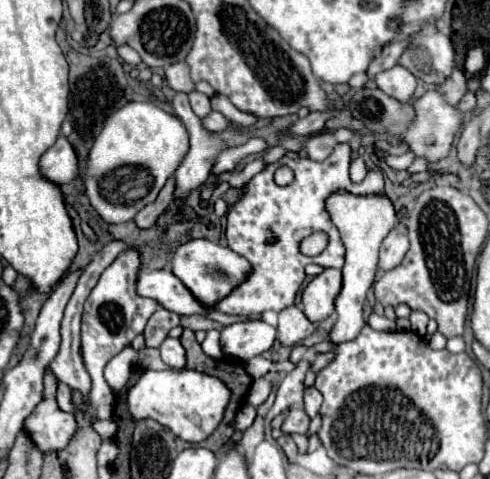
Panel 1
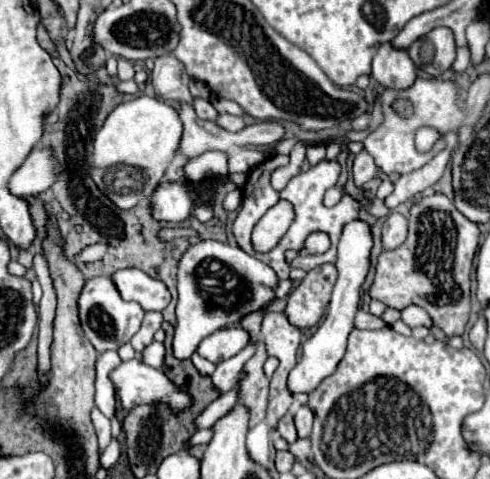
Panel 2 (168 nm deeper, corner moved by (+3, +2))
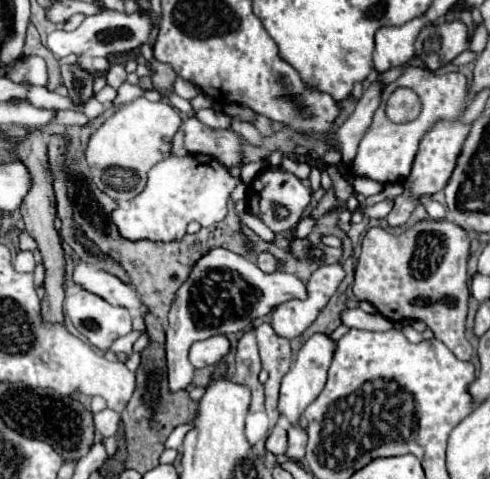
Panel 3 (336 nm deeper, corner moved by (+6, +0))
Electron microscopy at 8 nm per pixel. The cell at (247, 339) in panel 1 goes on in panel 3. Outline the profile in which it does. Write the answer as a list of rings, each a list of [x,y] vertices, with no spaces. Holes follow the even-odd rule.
[[[216,335],[204,341],[196,341],[190,347],[190,363],[196,369],[202,369],[206,365],[216,365],[230,349],[230,341],[224,335]]]

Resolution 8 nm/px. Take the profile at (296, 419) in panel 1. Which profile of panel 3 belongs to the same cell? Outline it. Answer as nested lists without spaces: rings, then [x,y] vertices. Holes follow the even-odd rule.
[[[276,425],[272,429],[272,433],[266,439],[266,451],[274,453],[274,455],[282,455],[286,453],[286,429],[282,425]]]

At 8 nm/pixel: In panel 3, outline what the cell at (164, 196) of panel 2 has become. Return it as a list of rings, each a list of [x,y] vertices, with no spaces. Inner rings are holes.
[[[168,155],[166,159],[162,159],[160,163],[156,163],[150,171],[148,171],[148,185],[144,187],[142,193],[138,193],[134,199],[130,199],[128,203],[116,207],[114,211],[110,211],[110,221],[118,227],[120,237],[128,239],[128,241],[160,241],[160,243],[172,243],[172,241],[180,241],[186,235],[186,227],[190,221],[198,221],[202,227],[212,227],[214,223],[222,221],[228,213],[228,199],[230,193],[234,191],[234,187],[240,181],[234,179],[226,167],[222,167],[222,163],[218,163],[214,157],[210,155]]]

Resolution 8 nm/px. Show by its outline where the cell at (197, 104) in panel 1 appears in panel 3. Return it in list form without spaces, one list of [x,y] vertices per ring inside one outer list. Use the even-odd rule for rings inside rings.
[[[200,109],[200,111],[196,113],[196,117],[198,117],[204,125],[208,125],[208,127],[212,127],[212,129],[230,129],[230,123],[232,123],[232,117],[230,117],[230,115],[218,113],[218,111],[214,111],[214,109]]]

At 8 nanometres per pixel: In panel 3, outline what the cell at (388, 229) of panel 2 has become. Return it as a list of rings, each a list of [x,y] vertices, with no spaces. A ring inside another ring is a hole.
[[[438,121],[420,141],[420,147],[418,147],[418,153],[416,153],[416,159],[414,159],[414,165],[412,165],[412,171],[410,175],[406,177],[406,181],[402,183],[404,185],[404,191],[396,197],[392,197],[390,201],[394,203],[392,211],[388,213],[386,221],[392,225],[392,227],[398,227],[402,223],[408,221],[410,213],[418,207],[418,199],[422,195],[434,195],[438,191],[442,191],[448,183],[448,179],[452,177],[452,171],[456,167],[456,159],[464,147],[464,141],[470,133],[470,125],[462,123],[462,121]]]

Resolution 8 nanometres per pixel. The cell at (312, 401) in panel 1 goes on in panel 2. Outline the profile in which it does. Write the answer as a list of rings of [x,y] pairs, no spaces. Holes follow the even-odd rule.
[[[301,405],[299,411],[295,413],[295,427],[299,437],[309,437],[311,425],[313,425],[313,411],[309,409],[309,405]]]

